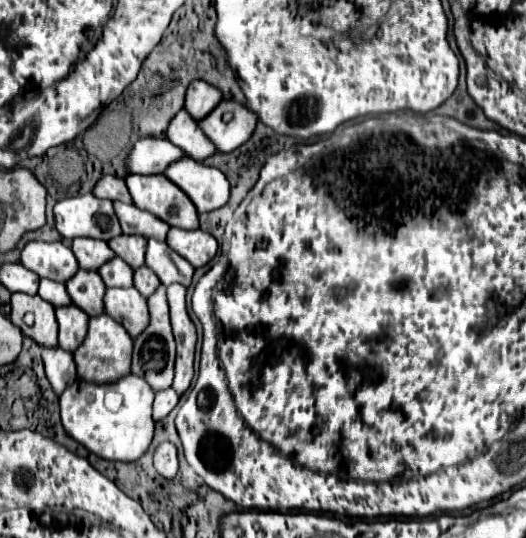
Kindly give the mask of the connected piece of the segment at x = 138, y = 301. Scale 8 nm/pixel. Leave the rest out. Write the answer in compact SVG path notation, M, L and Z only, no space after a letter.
M108 289L104 295L106 313L128 331L132 339L136 339L150 323L146 299L134 289Z

